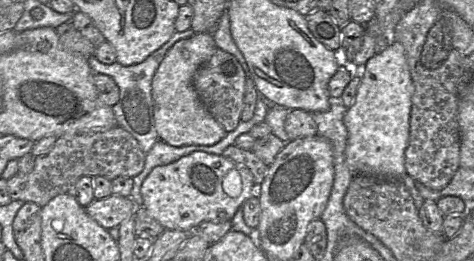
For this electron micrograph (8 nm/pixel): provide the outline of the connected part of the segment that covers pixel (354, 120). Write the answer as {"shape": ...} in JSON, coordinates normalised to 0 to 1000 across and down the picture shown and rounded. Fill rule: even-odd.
{"shape":[[[827,161],[772,238],[749,387],[726,441],[734,506],[728,609],[745,667],[821,690],[842,690],[857,667],[854,575],[863,544],[871,352],[854,192],[842,161]]]}

